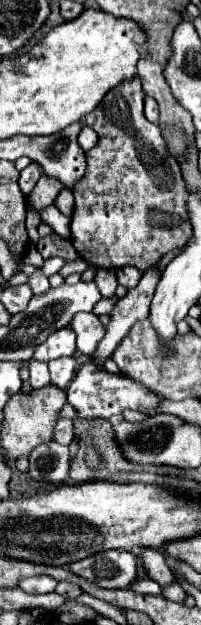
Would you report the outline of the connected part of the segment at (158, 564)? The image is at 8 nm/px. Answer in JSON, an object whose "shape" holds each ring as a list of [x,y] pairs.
{"shape":[[[141,549],[141,561],[149,569],[147,571],[149,577],[153,581],[157,581],[161,587],[167,587],[167,585],[171,585],[175,581],[175,577],[173,577],[171,569],[167,567],[165,557],[163,557],[161,551],[157,551],[157,549]]]}

